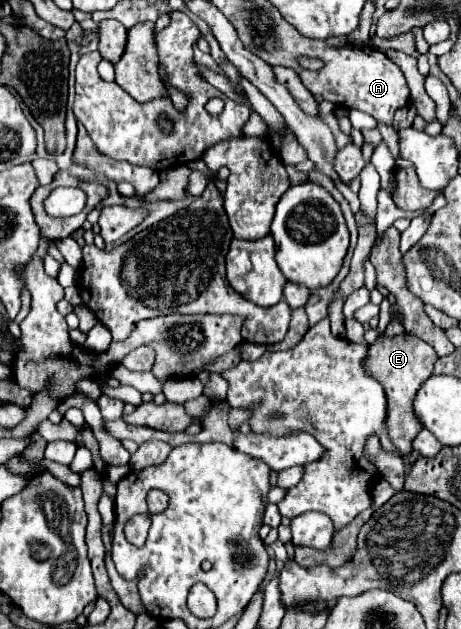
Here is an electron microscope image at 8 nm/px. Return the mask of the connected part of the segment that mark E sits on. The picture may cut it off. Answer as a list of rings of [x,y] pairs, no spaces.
[[[381,334],[375,340],[375,344],[369,346],[367,370],[371,372],[371,376],[375,376],[383,384],[383,388],[387,392],[387,402],[389,402],[387,428],[391,432],[391,442],[405,454],[403,458],[407,458],[407,454],[413,450],[411,442],[423,428],[413,410],[413,400],[415,400],[415,394],[421,388],[421,384],[433,374],[435,360],[437,360],[435,350],[427,342],[423,342],[411,334],[399,334],[399,336],[391,336],[391,338]]]

